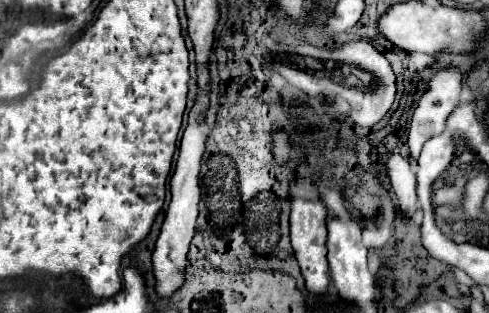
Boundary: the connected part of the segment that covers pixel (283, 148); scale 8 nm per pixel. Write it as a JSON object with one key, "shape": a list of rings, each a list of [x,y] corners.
{"shape":[[[277,130],[277,132],[273,132],[273,138],[271,138],[271,154],[273,154],[273,160],[275,160],[275,164],[279,166],[285,166],[289,160],[291,160],[291,150],[293,150],[293,146],[291,146],[291,138],[289,138],[289,134],[285,132],[285,130]]]}

